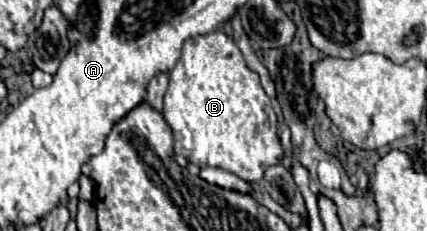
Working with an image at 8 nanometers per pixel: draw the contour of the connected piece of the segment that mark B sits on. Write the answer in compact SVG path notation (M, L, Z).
M224 32L194 36L184 42L182 58L170 74L162 116L172 128L174 152L186 156L188 162L200 168L218 166L240 176L242 180L260 182L268 166L282 164L284 160L284 150L276 130L276 114L272 110L270 98L266 96L258 74L246 66L246 60L236 42Z

